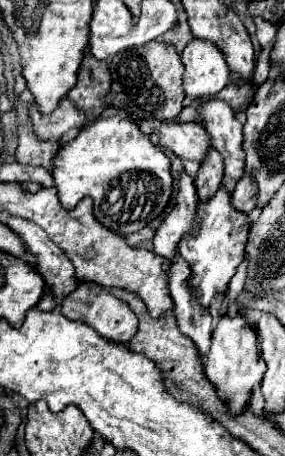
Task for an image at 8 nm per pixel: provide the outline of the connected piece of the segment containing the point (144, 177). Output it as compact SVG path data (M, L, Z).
M118 115L98 117L68 141L56 155L52 175L64 209L74 209L80 199L92 197L94 217L122 237L150 225L164 213L172 197L170 159L152 145L148 135L142 135L140 127Z

